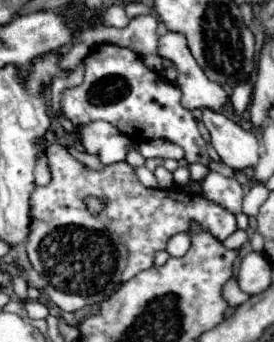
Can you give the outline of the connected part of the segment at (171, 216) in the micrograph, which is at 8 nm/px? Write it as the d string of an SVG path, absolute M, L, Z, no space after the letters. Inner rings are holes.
M48 145L52 183L34 189L30 197L30 233L26 253L32 267L46 279L48 299L62 311L76 311L102 303L136 273L150 269L154 253L164 249L176 233L188 233L192 221L202 223L212 237L224 241L236 227L236 217L220 205L176 189L144 187L128 163L112 163L104 169L88 169L74 159L64 145ZM86 195L106 195L108 205L96 217L86 209Z

